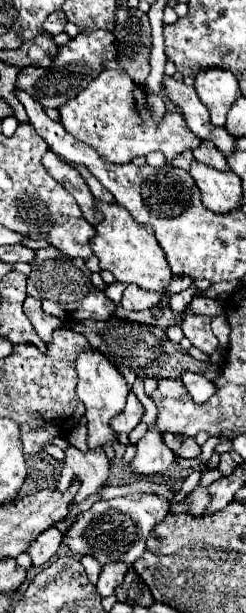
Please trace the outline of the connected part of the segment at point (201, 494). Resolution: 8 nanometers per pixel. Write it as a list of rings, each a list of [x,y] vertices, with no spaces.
[[[196,486],[196,488],[186,496],[186,500],[190,500],[190,504],[192,504],[190,514],[192,514],[192,516],[202,516],[204,510],[206,510],[206,506],[210,504],[208,488],[200,488],[200,486]]]

